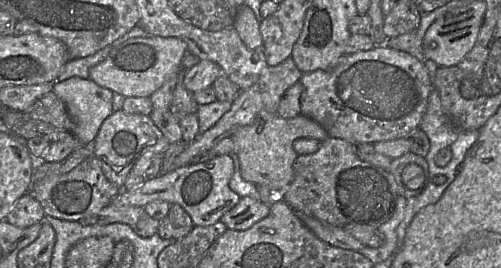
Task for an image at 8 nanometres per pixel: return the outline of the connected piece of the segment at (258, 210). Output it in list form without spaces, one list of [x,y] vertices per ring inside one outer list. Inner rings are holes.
[[[243,197],[238,204],[222,216],[228,229],[245,231],[269,215],[270,204],[264,204],[250,197]]]

